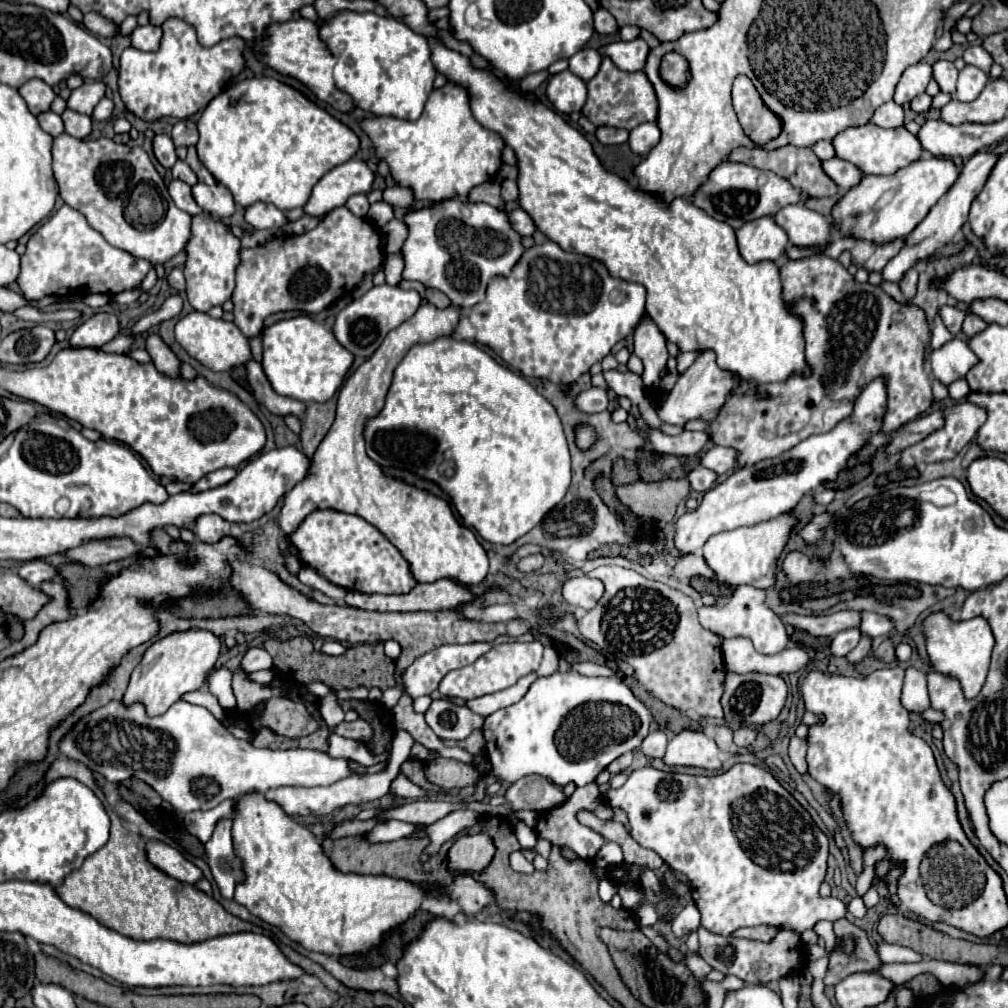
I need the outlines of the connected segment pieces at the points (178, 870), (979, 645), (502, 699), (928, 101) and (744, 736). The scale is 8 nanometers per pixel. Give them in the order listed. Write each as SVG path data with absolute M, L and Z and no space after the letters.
M148 841L146 853L148 853L148 861L154 867L158 867L166 875L170 875L182 883L194 885L196 881L200 881L204 877L202 871L194 863L190 863L178 849L170 847L162 841Z
M942 611L932 613L924 621L924 633L928 643L928 655L932 661L932 667L944 675L958 677L964 689L966 697L976 697L984 685L988 665L990 665L990 653L994 647L994 637L990 631L990 625L982 617L974 617L970 621L952 623Z
M530 673L526 677L522 677L518 683L514 683L512 687L508 689L502 689L502 691L496 691L496 693L490 693L490 695L482 695L482 697L476 697L476 699L470 699L466 701L466 707L470 707L474 713L486 717L506 705L512 705L516 701L522 699L522 695L526 693L528 685L536 679L536 673Z
M922 93L922 95L918 95L918 97L910 103L910 109L912 109L914 113L926 113L926 111L930 109L930 105L932 105L932 97L930 97L928 93Z
M740 727L734 733L734 741L738 747L748 747L756 739L756 731L752 727Z

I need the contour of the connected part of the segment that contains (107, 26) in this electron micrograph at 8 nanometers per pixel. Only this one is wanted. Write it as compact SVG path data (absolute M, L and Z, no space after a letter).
M86 13L82 23L84 23L84 25L86 25L86 29L88 29L88 31L92 31L94 35L112 37L112 35L116 35L116 33L118 33L118 27L116 27L116 25L112 25L110 21L106 21L106 19L104 19L102 15L98 15L98 13Z

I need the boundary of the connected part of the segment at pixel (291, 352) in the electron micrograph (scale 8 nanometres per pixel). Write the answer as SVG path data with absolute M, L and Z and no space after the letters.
M308 315L276 321L262 331L262 369L278 395L286 395L304 403L328 401L342 385L354 357L322 323Z

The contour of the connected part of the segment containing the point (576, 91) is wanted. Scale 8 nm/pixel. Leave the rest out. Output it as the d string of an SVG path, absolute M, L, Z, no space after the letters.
M562 71L550 79L546 95L550 103L556 107L556 111L572 113L572 111L582 111L588 99L588 89L584 79L580 79L572 71Z

